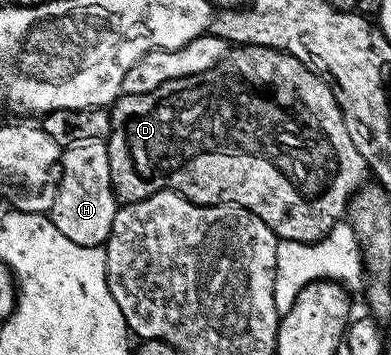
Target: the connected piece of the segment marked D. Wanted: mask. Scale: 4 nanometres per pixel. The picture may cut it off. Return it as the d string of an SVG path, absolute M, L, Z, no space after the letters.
M240 44L232 47L224 60L217 62L217 66L213 66L209 70L205 70L201 74L189 74L185 78L177 78L165 82L161 86L157 86L157 90L149 90L149 94L129 94L128 96L120 95L114 104L110 105L111 113L111 133L107 135L107 153L109 154L109 174L111 175L111 185L115 191L116 201L123 204L132 204L138 200L149 198L158 192L176 192L179 196L184 196L186 200L191 200L194 204L236 204L245 210L249 210L253 214L257 214L257 218L261 218L261 222L265 222L265 226L269 226L269 230L273 230L273 234L279 240L292 240L293 242L305 242L306 244L317 244L323 237L329 234L329 230L333 230L333 226L340 223L347 215L347 207L351 204L351 198L356 191L363 187L369 176L369 169L365 158L361 158L361 154L357 150L357 146L353 146L353 138L349 138L349 130L343 121L343 115L339 109L337 98L333 94L333 90L324 80L317 74L313 74L304 64L297 62L297 58L293 58L289 53L282 52L276 48L269 46L261 46L260 44Z

